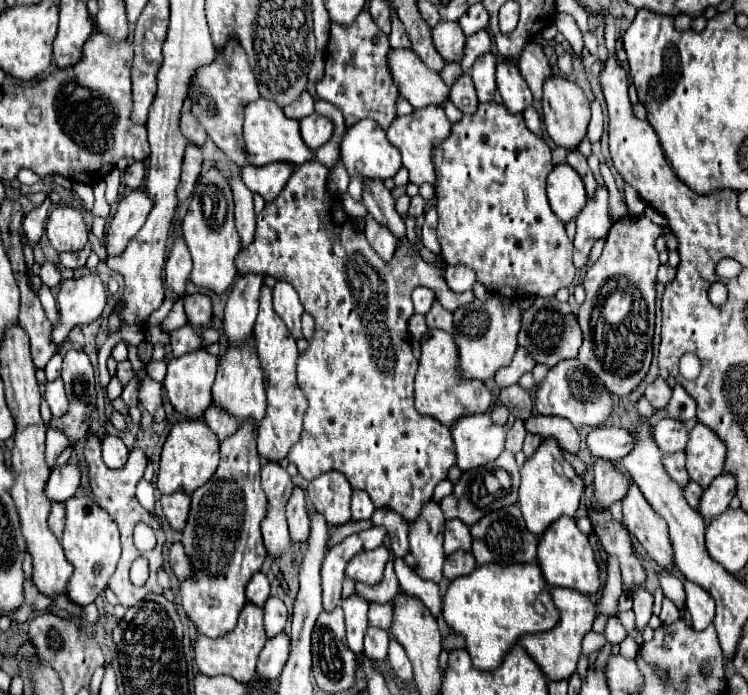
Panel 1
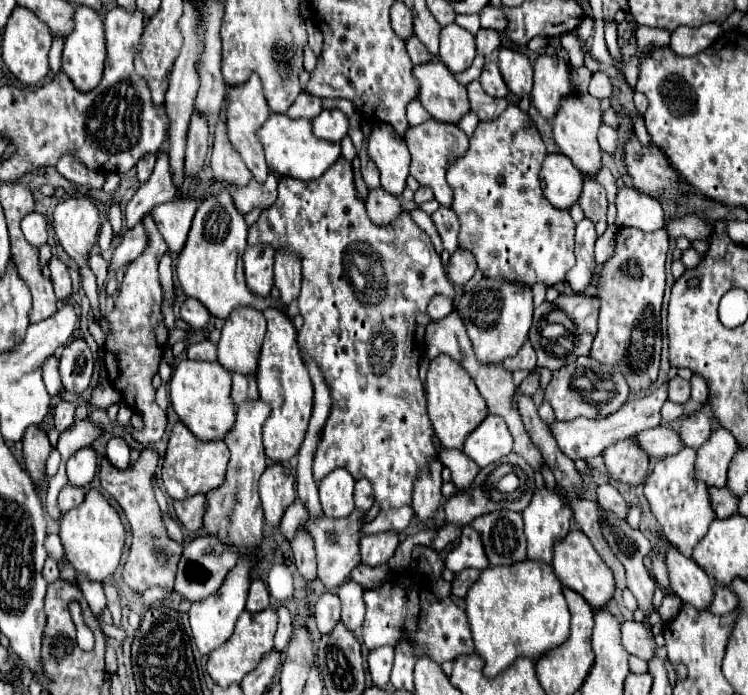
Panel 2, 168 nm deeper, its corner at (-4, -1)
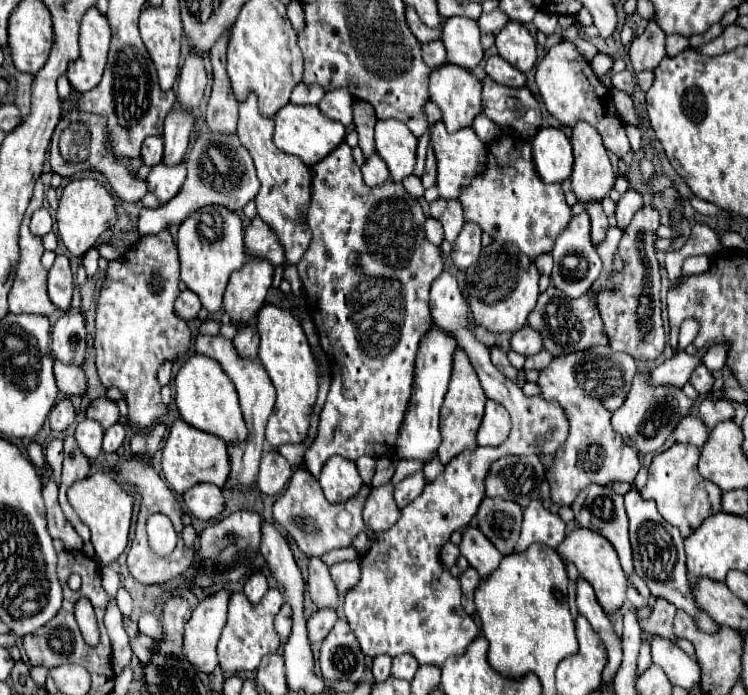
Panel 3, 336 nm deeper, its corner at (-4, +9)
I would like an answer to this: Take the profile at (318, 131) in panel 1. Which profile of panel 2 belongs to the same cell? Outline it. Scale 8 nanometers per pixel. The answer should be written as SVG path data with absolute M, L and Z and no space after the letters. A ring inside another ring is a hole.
M322 110L312 120L314 136L328 142L340 142L348 134L348 126L348 118L340 110Z

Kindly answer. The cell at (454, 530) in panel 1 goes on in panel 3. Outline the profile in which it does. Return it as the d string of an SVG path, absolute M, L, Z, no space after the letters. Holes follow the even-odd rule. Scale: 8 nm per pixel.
M468 526L464 530L460 550L462 550L462 556L468 560L468 564L484 580L498 568L498 564L502 560L502 554L498 554L498 550L494 550L490 540L474 526Z

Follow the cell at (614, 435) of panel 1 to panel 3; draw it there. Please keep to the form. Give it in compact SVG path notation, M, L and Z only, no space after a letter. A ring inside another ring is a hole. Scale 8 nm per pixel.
M686 416L678 426L674 428L674 438L676 442L686 442L692 446L704 446L704 442L710 436L710 428L698 418L698 416Z

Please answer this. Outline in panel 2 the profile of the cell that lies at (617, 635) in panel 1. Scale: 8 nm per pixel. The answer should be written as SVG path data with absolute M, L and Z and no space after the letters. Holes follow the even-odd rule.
M626 620L620 624L620 634L622 634L622 646L630 652L640 656L642 660L650 658L650 648L654 648L654 640L648 636L648 630L644 624Z

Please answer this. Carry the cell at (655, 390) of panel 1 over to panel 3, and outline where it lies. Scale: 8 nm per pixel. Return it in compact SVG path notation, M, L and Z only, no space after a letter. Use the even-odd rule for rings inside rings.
M702 364L698 366L698 370L694 370L694 374L690 376L690 382L698 390L698 394L708 394L714 384L714 374Z

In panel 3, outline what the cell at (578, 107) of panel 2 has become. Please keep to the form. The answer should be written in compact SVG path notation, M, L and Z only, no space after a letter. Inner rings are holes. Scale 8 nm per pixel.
M578 122L578 126L572 128L572 146L574 146L574 170L572 170L570 182L572 182L572 192L576 200L582 204L602 202L614 188L616 174L612 170L606 148L602 146L600 134L588 122Z

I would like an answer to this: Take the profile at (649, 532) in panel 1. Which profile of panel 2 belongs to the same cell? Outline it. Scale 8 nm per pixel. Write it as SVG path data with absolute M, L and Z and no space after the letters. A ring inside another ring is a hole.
M666 542L666 552L662 556L672 590L686 602L698 610L704 610L710 604L710 596L714 594L714 582L710 576L692 560L686 558L674 544Z

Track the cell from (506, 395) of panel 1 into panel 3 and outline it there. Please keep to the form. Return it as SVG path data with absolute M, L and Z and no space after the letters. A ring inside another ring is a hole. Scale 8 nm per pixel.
M540 350L538 354L534 354L534 356L528 356L526 358L526 370L544 370L550 362L552 362L552 354L548 352L548 350Z

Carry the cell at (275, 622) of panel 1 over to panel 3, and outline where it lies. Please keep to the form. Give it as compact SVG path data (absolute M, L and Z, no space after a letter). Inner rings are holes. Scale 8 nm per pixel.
M284 602L280 612L276 614L276 632L280 634L280 638L288 638L292 632L292 612L290 612L290 604Z

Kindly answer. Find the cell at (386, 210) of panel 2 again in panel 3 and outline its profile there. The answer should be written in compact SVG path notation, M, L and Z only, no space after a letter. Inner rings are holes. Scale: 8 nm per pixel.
M372 154L372 156L368 156L364 160L362 174L364 174L364 182L368 186L376 186L376 184L382 184L382 182L390 180L390 174L386 170L386 164L382 162L382 158L378 158L378 154Z

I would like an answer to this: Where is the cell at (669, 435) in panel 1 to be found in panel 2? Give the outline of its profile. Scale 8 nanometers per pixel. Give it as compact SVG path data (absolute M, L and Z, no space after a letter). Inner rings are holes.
M694 412L692 416L686 416L678 430L678 436L684 446L698 450L698 446L706 442L710 436L710 418L702 412Z

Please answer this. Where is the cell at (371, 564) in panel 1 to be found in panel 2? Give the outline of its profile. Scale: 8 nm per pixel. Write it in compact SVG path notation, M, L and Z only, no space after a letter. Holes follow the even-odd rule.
M384 532L378 536L364 536L360 540L360 562L372 568L386 564L394 556L398 544L400 538L398 534L392 532Z

